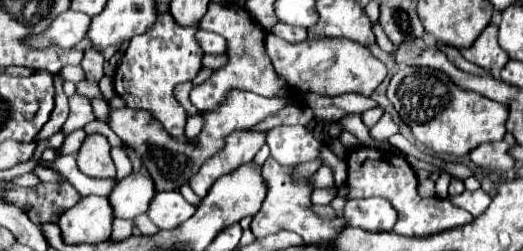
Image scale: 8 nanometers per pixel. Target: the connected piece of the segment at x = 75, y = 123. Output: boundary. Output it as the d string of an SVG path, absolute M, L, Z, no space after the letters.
M72 96L69 98L69 116L66 120L66 124L62 126L62 132L64 134L70 134L74 130L80 130L84 128L88 122L94 120L94 114L92 114L92 108L90 108L90 102L84 100L82 96Z

